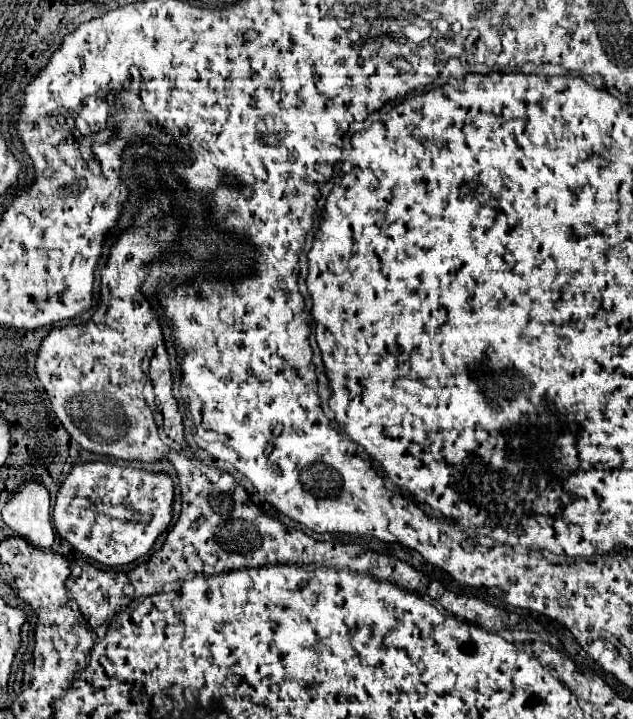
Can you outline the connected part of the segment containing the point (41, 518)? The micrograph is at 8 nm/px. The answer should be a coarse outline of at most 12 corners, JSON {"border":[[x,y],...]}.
{"border":[[21,483],[3,521],[35,547],[55,541],[49,491]]}

